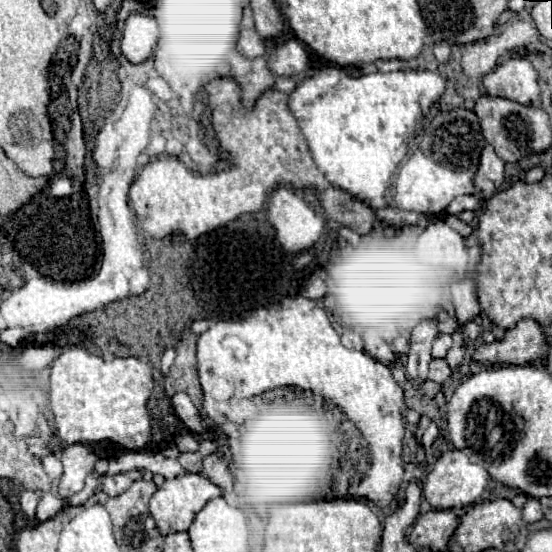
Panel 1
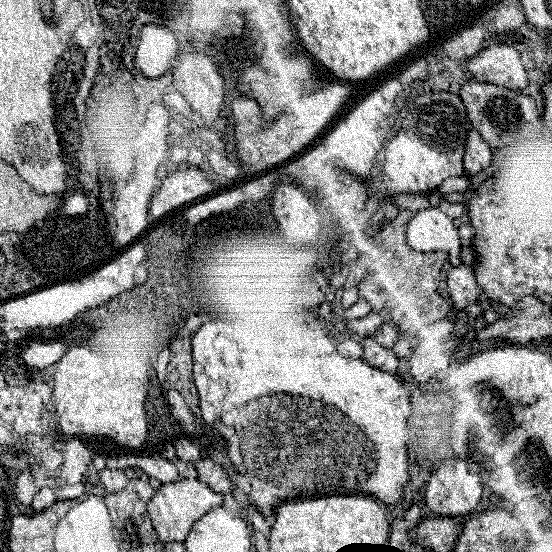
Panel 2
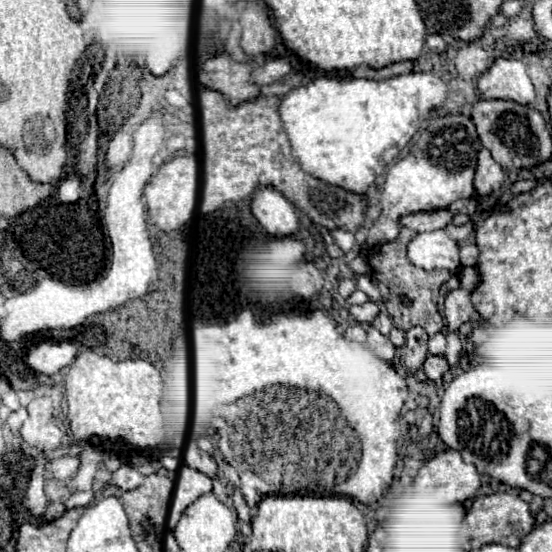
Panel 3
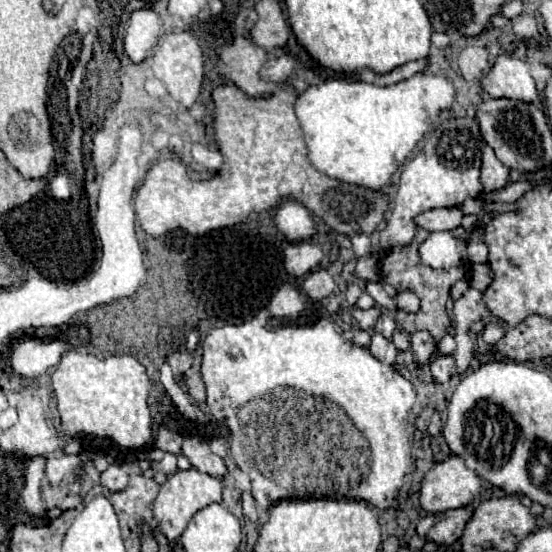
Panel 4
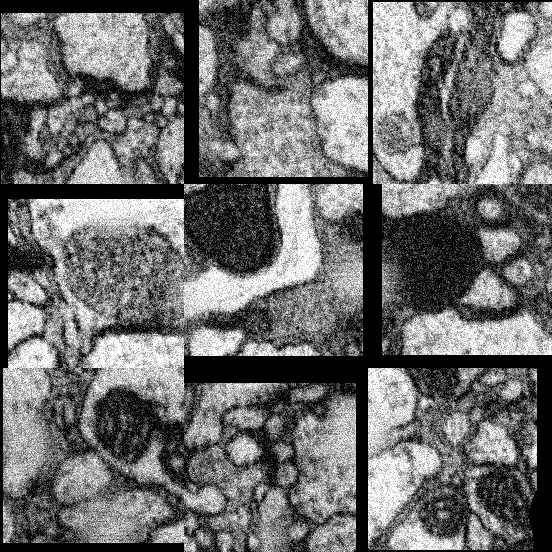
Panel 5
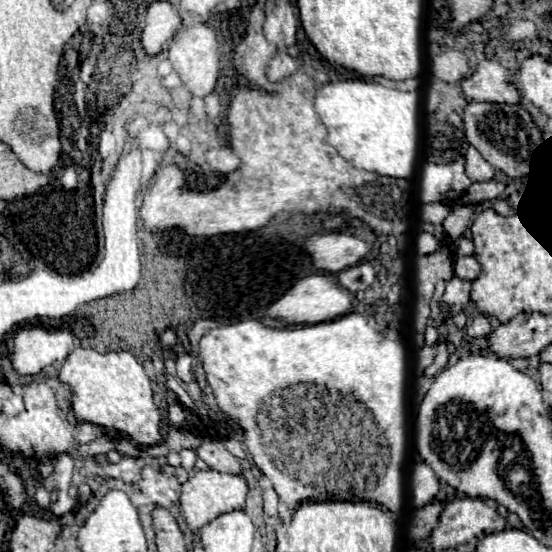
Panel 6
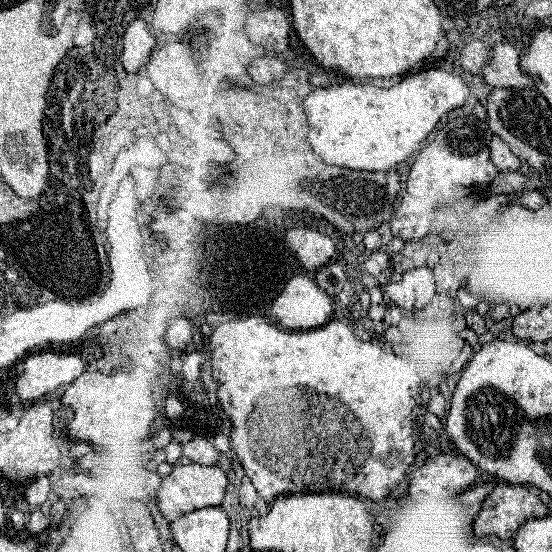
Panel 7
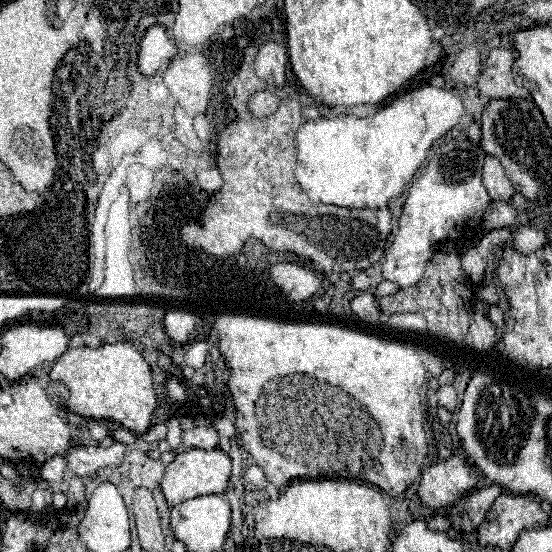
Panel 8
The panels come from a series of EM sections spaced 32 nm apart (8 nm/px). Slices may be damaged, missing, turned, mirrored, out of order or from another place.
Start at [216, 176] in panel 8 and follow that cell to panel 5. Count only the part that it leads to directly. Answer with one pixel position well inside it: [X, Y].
[227, 150]

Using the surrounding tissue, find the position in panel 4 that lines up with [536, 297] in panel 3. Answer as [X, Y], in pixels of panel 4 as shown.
[546, 294]

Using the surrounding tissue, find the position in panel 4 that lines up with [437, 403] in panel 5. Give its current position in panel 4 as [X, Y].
[452, 37]

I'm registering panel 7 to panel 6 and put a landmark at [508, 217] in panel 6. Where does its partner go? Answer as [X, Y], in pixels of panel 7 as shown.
[533, 208]

